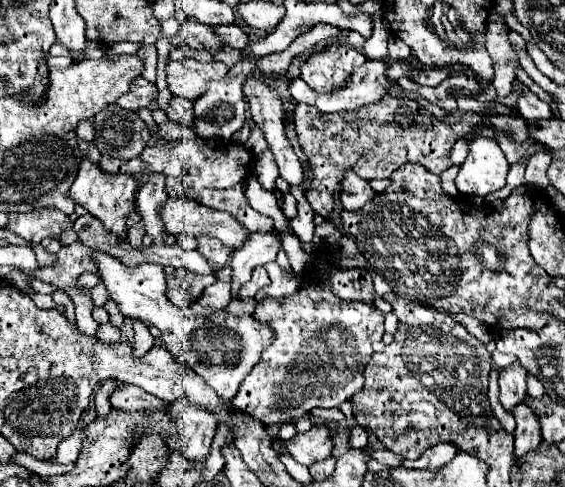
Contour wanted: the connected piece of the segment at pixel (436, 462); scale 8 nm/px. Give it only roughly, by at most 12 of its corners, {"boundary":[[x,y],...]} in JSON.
{"boundary":[[440,442],[418,460],[404,460],[404,468],[438,470],[448,464],[456,446]]}

